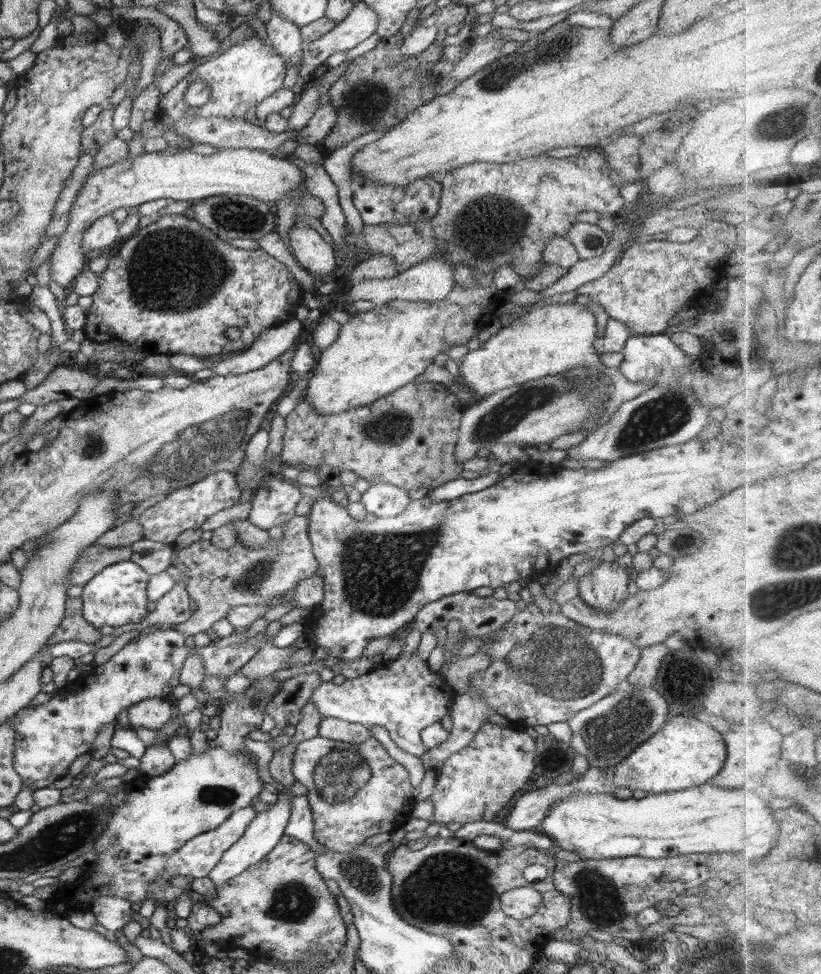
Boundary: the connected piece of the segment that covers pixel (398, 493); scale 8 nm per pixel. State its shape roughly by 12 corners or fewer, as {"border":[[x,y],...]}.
{"border":[[376,484],[361,502],[374,518],[394,518],[411,502],[407,492]]}

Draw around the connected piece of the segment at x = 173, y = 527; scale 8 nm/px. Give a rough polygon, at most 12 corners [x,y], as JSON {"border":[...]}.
{"border":[[216,471],[162,497],[139,522],[147,540],[175,543],[237,504],[233,472]]}

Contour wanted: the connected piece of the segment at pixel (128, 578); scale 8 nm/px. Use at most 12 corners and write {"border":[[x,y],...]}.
{"border":[[132,560],[84,586],[82,617],[100,630],[142,623],[150,575]]}

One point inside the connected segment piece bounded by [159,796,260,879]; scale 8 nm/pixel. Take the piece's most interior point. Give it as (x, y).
(196, 858)

